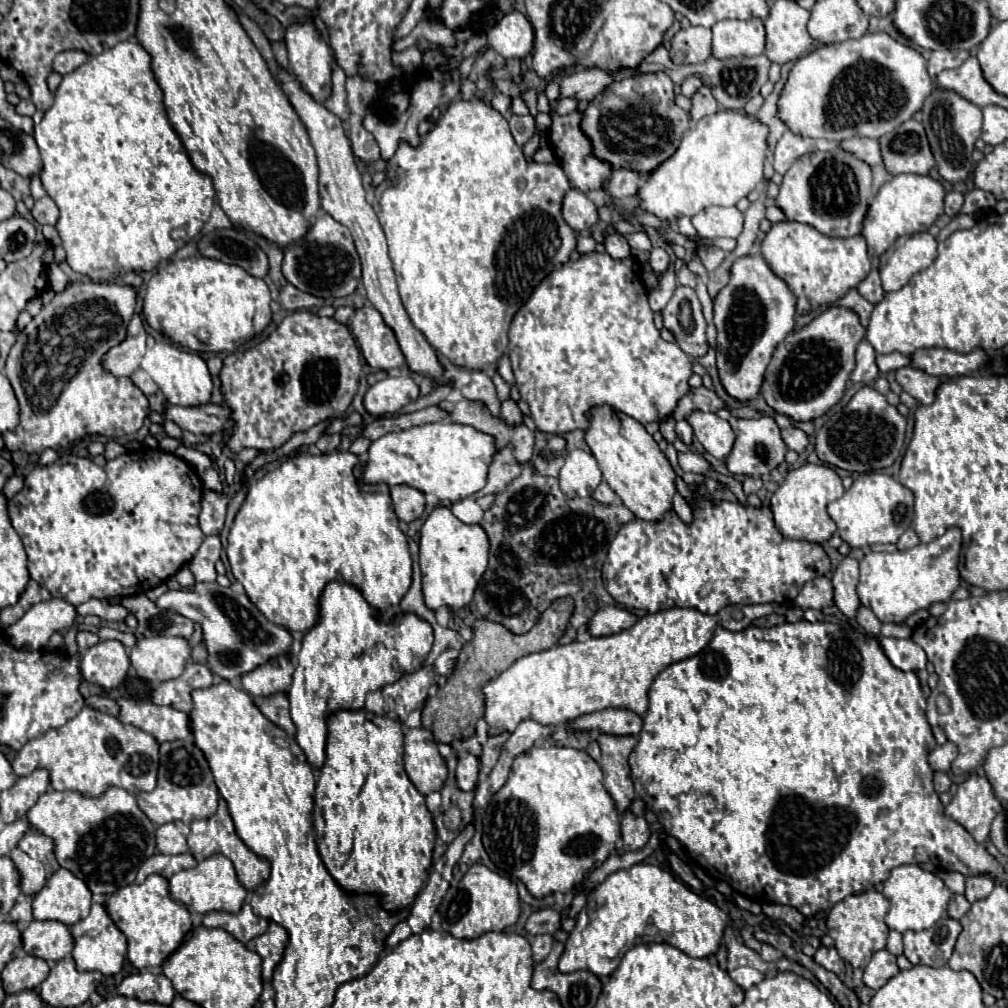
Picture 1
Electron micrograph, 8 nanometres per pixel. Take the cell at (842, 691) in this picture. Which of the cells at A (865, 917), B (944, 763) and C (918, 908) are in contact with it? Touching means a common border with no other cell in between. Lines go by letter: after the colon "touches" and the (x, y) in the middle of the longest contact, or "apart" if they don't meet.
A: touches (841, 900)
B: touches (927, 759)
C: touches (891, 870)

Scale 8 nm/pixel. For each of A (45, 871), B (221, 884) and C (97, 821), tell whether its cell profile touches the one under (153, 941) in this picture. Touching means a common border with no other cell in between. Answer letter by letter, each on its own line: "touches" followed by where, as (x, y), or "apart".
A: apart
B: touches (178, 900)
C: touches (117, 890)

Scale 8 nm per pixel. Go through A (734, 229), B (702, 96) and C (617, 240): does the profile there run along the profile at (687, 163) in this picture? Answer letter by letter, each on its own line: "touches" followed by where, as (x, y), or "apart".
A: touches (711, 206)
B: touches (705, 116)
C: apart

